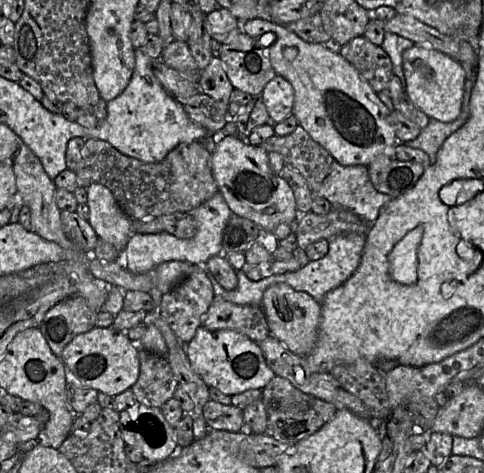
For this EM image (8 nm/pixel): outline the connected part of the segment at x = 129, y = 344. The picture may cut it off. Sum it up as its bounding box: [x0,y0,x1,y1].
[60,326,140,396]

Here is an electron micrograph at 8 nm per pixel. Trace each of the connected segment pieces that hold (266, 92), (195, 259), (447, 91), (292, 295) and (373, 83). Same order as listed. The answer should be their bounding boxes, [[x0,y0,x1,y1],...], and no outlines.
[[260,75,293,124],[121,191,232,274],[402,44,466,122],[263,283,321,355],[337,35,394,93]]

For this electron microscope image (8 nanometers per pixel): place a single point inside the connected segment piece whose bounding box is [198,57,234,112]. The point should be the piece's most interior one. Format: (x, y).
(213, 82)

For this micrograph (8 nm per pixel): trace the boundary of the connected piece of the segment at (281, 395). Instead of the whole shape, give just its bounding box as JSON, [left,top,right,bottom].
[262,375,337,444]

